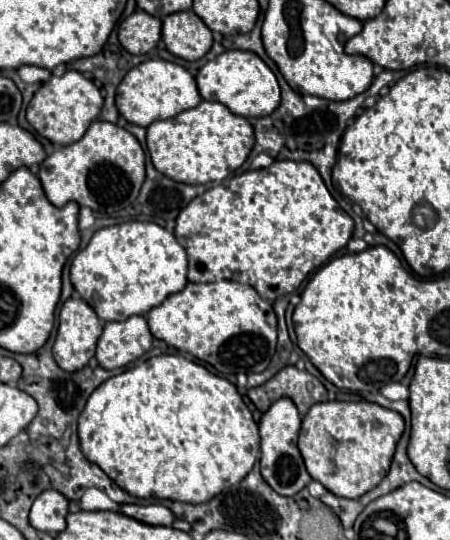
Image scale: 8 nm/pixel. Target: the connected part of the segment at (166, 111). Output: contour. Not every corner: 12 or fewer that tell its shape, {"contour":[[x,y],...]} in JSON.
{"contour":[[149,59],[117,87],[117,109],[135,125],[199,105],[195,77]]}

